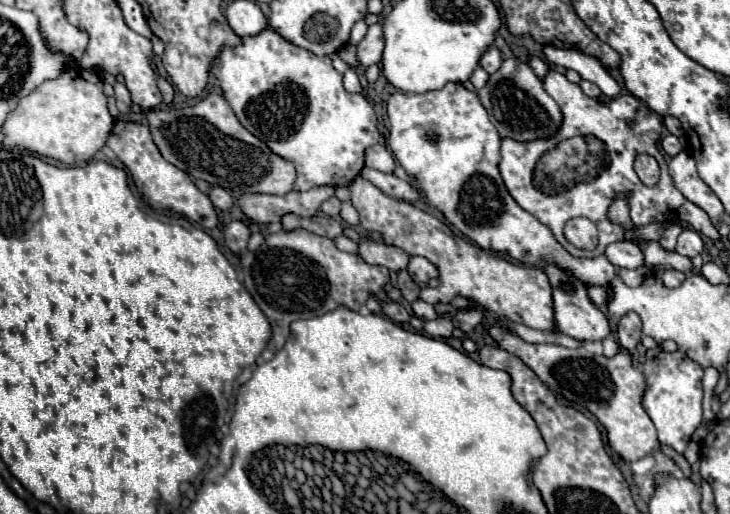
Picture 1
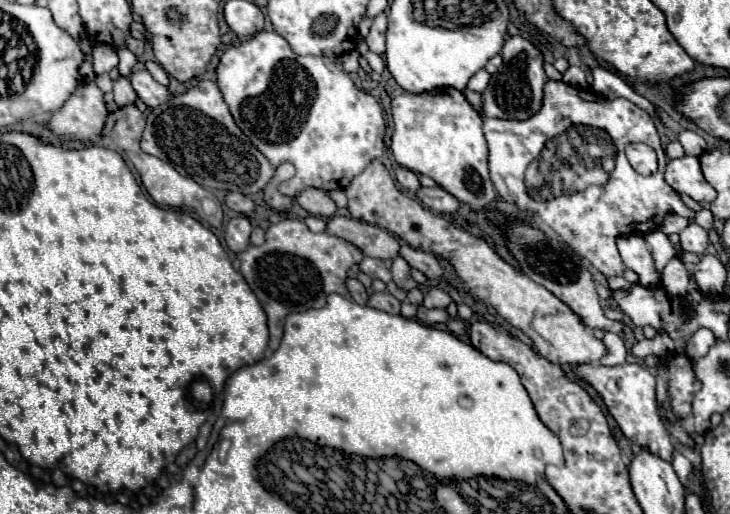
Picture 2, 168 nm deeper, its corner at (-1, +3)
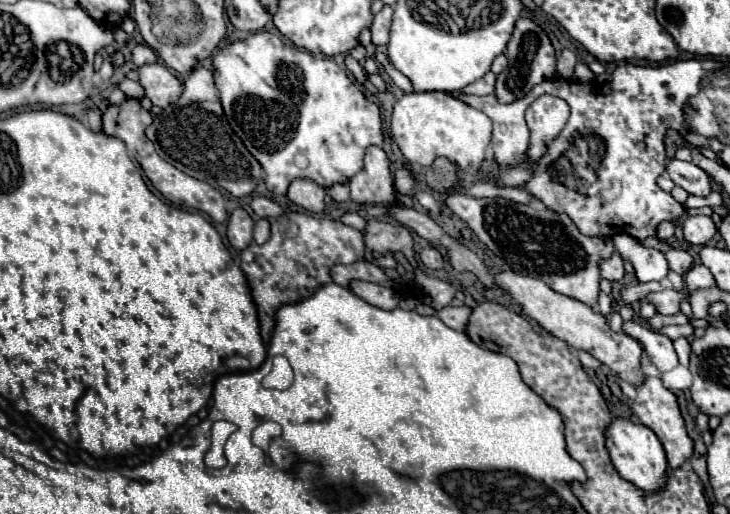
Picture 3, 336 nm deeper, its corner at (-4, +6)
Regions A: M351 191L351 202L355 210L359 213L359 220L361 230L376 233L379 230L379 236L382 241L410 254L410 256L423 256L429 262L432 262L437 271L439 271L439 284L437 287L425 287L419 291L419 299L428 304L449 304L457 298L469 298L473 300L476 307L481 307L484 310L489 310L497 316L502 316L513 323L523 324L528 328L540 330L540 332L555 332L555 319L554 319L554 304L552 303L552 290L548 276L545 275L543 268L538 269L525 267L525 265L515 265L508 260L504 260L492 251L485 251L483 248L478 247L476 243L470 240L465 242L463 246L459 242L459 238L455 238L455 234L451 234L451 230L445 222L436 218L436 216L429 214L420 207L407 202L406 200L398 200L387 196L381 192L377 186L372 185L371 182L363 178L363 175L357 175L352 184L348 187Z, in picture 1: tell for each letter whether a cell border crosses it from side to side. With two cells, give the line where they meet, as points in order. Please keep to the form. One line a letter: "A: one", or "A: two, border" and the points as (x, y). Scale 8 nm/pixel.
A: one

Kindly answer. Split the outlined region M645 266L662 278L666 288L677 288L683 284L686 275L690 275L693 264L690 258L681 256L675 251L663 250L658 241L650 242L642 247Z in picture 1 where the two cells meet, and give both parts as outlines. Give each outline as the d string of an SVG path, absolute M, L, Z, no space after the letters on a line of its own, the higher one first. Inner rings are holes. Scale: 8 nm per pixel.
M658 241L650 242L642 247L645 266L654 273L662 273L664 270L678 270L686 275L690 275L693 270L693 264L690 258L681 256L675 251L663 250Z
M673 269L664 270L659 275L662 278L663 285L670 289L681 286L686 279L685 273Z

